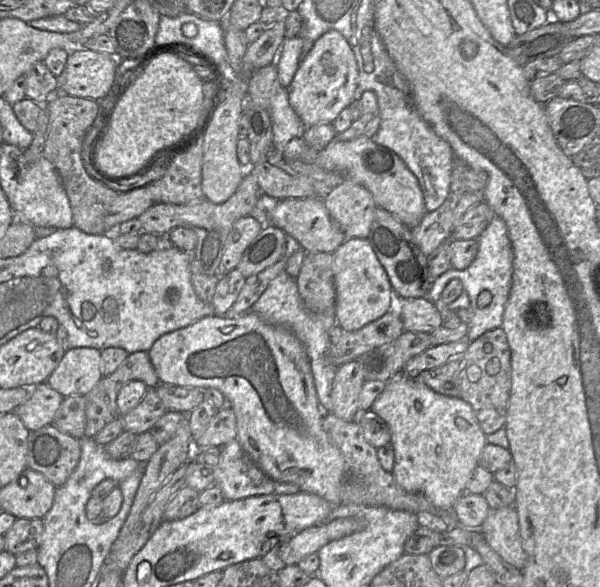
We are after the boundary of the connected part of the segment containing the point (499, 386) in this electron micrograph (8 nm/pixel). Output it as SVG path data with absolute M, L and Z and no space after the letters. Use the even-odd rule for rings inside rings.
M502 327L483 333L469 344L465 352L436 368L423 371L417 377L437 393L469 403L486 435L505 427L512 381L511 351Z

